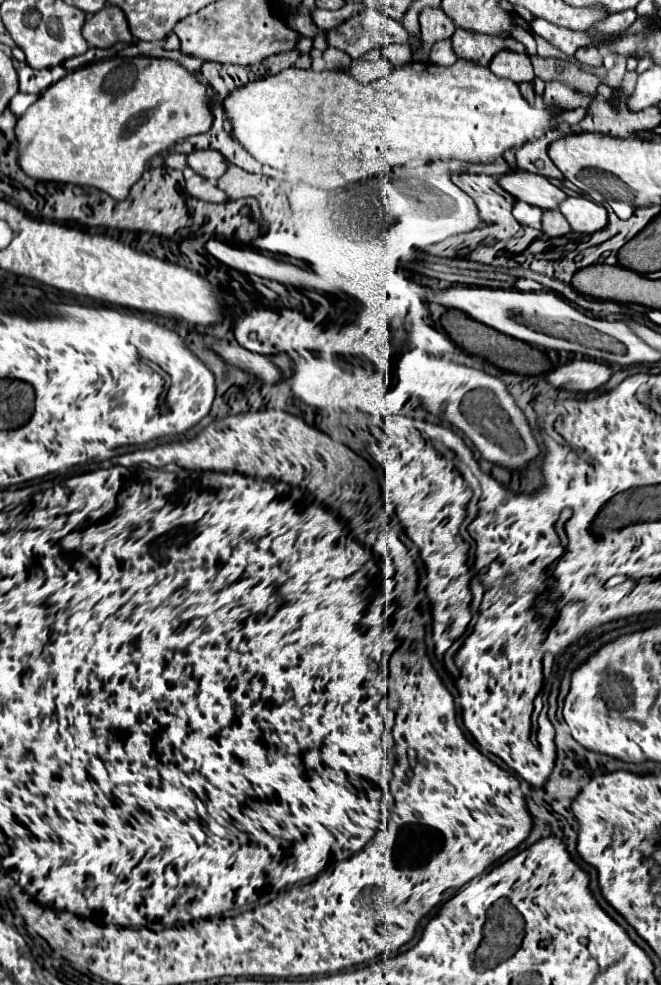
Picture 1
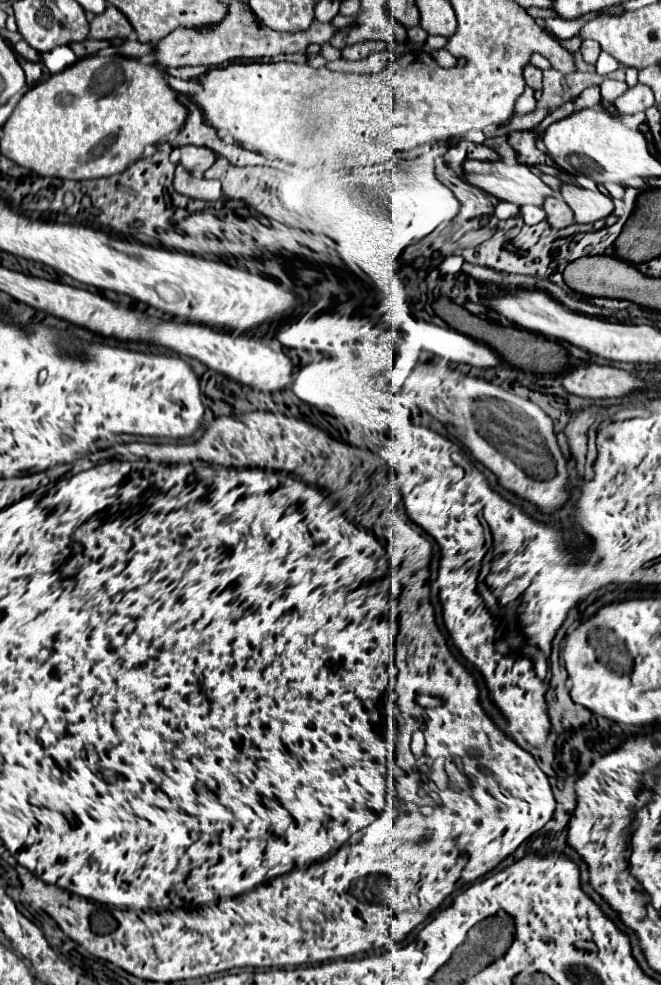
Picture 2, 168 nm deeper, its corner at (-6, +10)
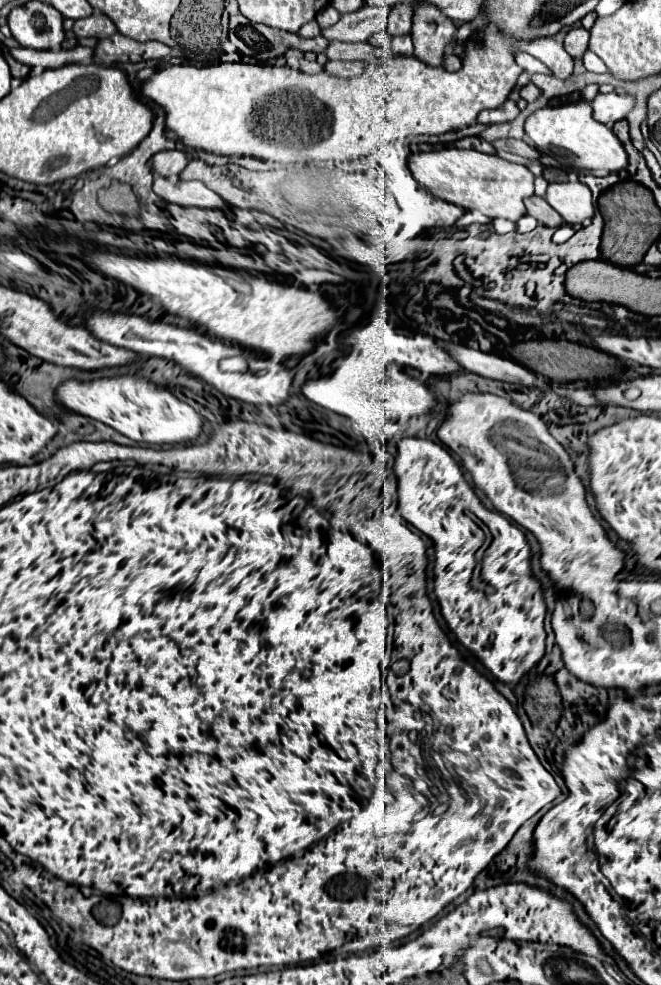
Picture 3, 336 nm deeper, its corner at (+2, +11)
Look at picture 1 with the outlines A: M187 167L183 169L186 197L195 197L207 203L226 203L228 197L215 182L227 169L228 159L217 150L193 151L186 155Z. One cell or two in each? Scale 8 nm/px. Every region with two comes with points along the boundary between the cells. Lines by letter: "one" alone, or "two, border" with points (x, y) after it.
A: two, border (187, 166), (198, 175), (214, 183)

